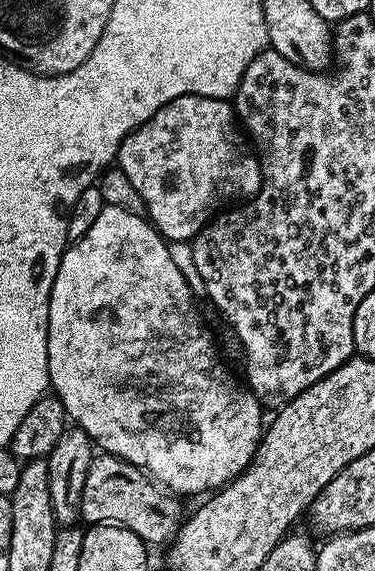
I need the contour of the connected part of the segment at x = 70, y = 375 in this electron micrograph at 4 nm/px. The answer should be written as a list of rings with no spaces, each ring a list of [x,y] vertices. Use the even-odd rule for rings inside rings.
[[[114,206],[103,207],[99,217],[91,228],[80,238],[72,243],[61,257],[59,272],[55,276],[55,284],[51,288],[51,300],[49,301],[49,331],[47,332],[47,360],[49,361],[49,384],[52,393],[65,405],[65,413],[73,418],[76,425],[104,453],[116,454],[118,458],[139,469],[145,471],[154,482],[160,484],[166,491],[174,495],[201,494],[216,492],[223,486],[229,485],[234,478],[238,478],[244,472],[246,466],[253,460],[253,454],[257,451],[257,444],[261,441],[263,433],[263,421],[261,413],[263,407],[257,401],[252,390],[241,386],[229,375],[227,367],[221,363],[217,355],[217,346],[197,311],[193,289],[183,280],[183,272],[179,272],[175,260],[171,260],[169,242],[158,234],[142,215],[132,214],[123,208]]]

